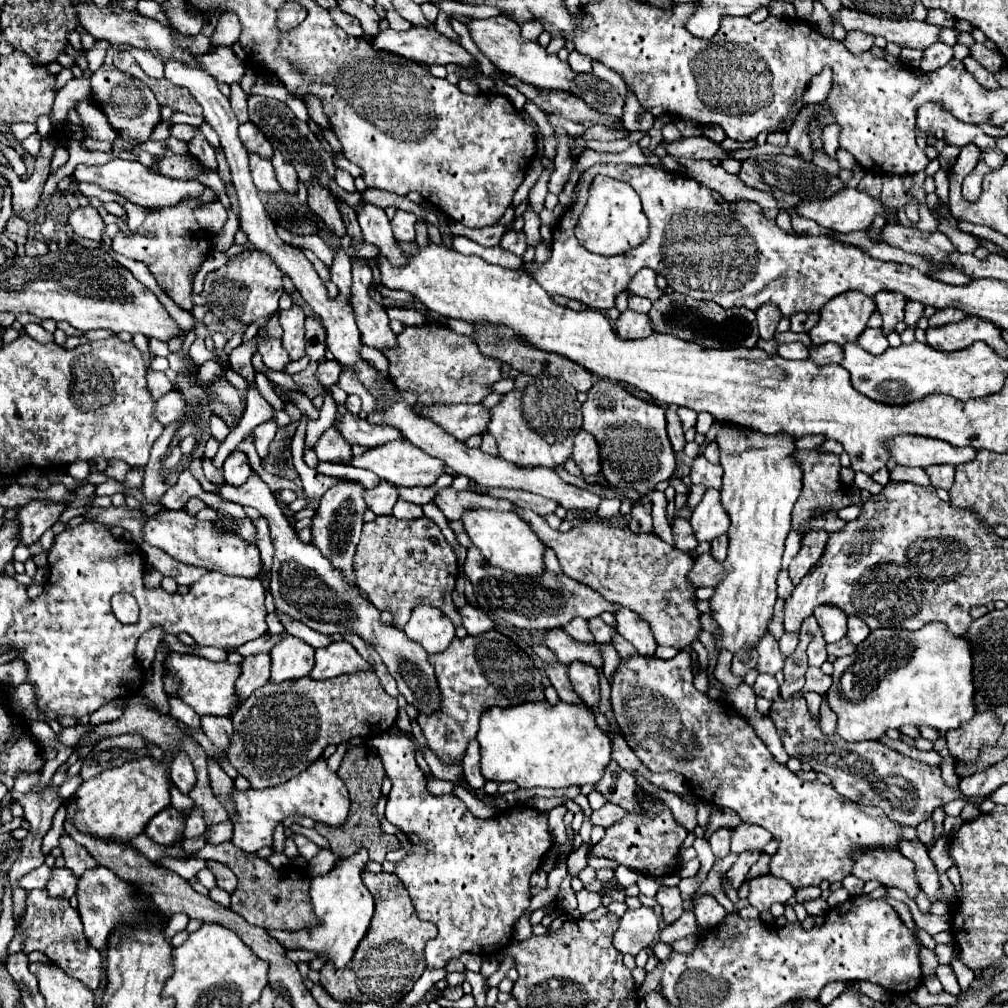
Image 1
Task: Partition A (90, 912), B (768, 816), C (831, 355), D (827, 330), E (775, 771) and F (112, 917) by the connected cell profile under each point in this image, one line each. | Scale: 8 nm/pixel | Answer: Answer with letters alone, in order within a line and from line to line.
A F
B E
C
D

